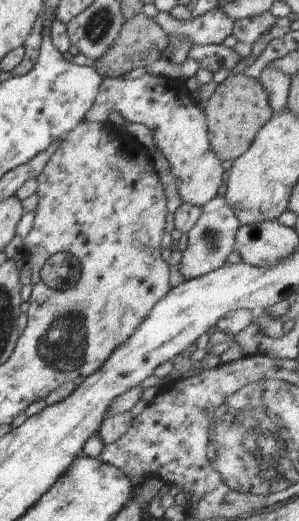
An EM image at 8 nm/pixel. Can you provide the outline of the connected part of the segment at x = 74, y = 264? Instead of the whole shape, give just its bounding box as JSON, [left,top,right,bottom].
[40,253,81,291]

